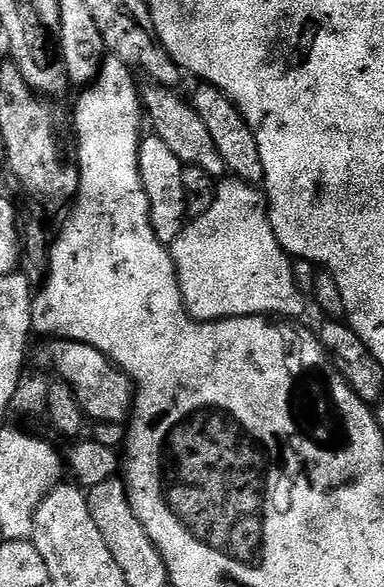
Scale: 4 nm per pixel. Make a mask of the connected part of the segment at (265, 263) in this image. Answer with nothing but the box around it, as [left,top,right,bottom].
[170,176,306,322]

